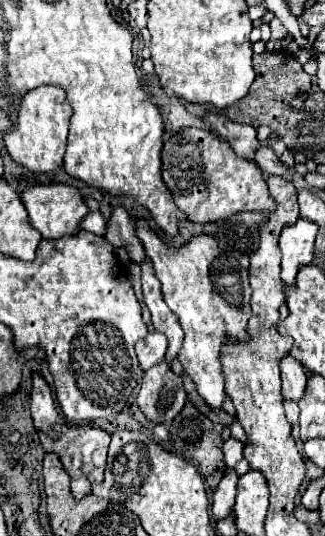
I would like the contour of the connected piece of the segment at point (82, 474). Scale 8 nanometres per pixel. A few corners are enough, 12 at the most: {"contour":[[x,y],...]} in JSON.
{"contour":[[40,373],[30,407],[44,451],[60,455],[74,497],[104,479],[110,435],[68,425]]}

